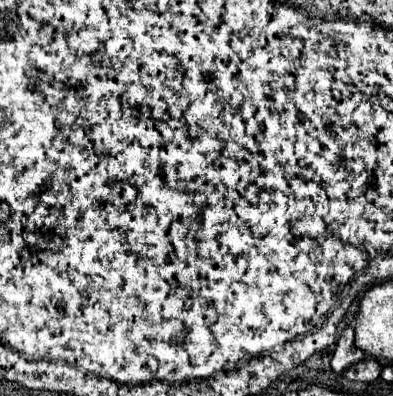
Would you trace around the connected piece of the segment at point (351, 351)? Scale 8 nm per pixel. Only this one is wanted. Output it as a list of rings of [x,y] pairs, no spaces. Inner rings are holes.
[[[347,326],[339,340],[337,340],[337,346],[335,346],[335,354],[331,358],[331,368],[333,372],[341,374],[343,370],[347,370],[351,364],[357,364],[359,360],[363,360],[365,354],[353,344],[353,328]]]

